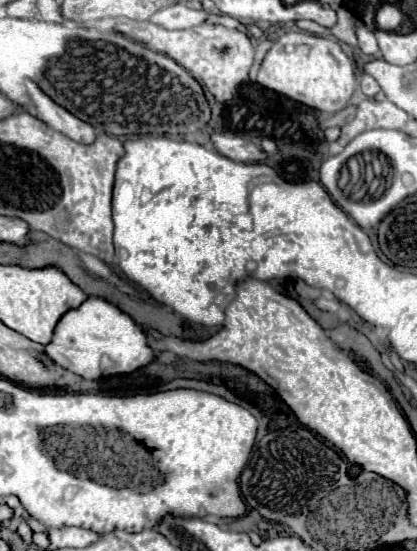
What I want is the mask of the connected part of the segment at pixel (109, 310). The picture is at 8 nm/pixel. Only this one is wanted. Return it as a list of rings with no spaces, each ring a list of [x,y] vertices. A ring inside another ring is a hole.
[[[87,297],[81,307],[65,311],[57,321],[53,339],[45,345],[45,353],[57,365],[89,381],[109,375],[129,375],[155,359],[155,351],[149,347],[141,327],[103,297]]]

